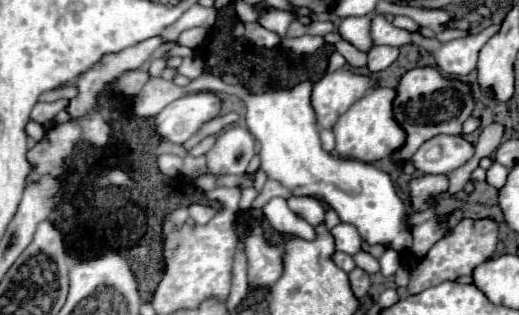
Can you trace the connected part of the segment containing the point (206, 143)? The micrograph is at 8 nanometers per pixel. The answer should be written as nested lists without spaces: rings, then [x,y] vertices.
[[[208,135],[208,137],[204,137],[190,153],[192,153],[192,155],[204,155],[204,153],[208,153],[208,151],[214,147],[214,143],[216,143],[216,135]]]

